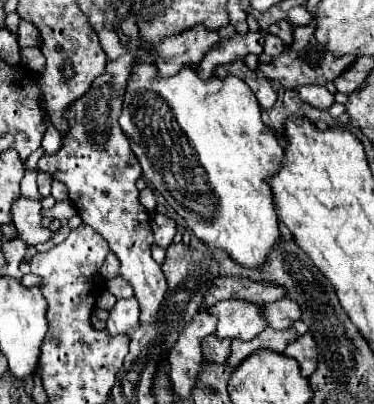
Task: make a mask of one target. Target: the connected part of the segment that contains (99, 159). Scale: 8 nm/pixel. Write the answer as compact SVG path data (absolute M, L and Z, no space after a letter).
M191 28L181 32L181 36L169 36L155 46L143 44L143 48L135 48L125 56L107 62L105 72L93 82L85 96L81 96L71 110L67 112L67 122L71 132L63 138L63 146L53 156L43 156L39 160L39 170L49 172L55 180L63 182L69 188L69 200L77 208L79 216L85 224L95 228L117 254L121 268L119 274L131 282L135 290L135 298L141 306L139 324L153 324L159 314L159 304L163 302L167 280L163 280L161 266L151 258L153 232L149 224L149 214L139 202L139 190L135 186L141 176L141 166L135 154L129 148L129 140L119 126L121 102L127 86L127 78L133 72L133 66L151 56L157 68L157 74L171 76L177 74L183 66L195 64L203 58L207 50L211 50L219 42L217 32L209 32L205 28Z

